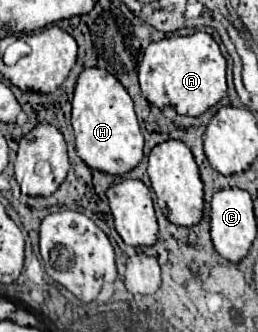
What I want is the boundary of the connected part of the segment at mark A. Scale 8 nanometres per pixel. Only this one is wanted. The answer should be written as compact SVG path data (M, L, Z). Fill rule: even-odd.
M193 33L153 41L143 53L137 74L141 91L151 105L159 109L171 107L185 117L199 117L227 93L225 69L227 61L213 37L209 33Z

